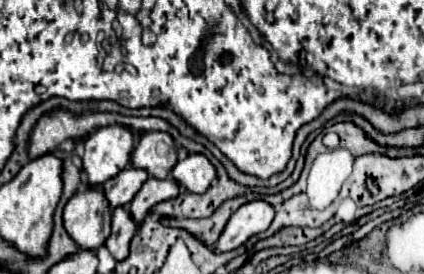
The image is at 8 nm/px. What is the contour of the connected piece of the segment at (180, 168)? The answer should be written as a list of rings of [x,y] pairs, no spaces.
[[[187,155],[173,167],[171,175],[185,191],[205,193],[215,179],[215,169],[205,155]]]

